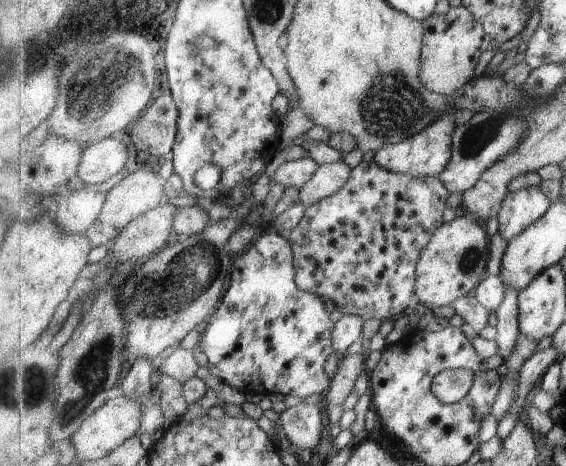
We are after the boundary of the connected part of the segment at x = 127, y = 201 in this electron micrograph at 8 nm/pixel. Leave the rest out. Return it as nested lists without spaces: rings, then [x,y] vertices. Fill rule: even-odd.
[[[153,165],[151,169],[141,169],[141,171],[126,175],[119,185],[107,193],[107,199],[105,199],[99,219],[85,231],[84,235],[89,237],[91,245],[93,247],[114,245],[117,237],[133,219],[164,203],[163,184],[164,181],[157,174],[156,165]]]

